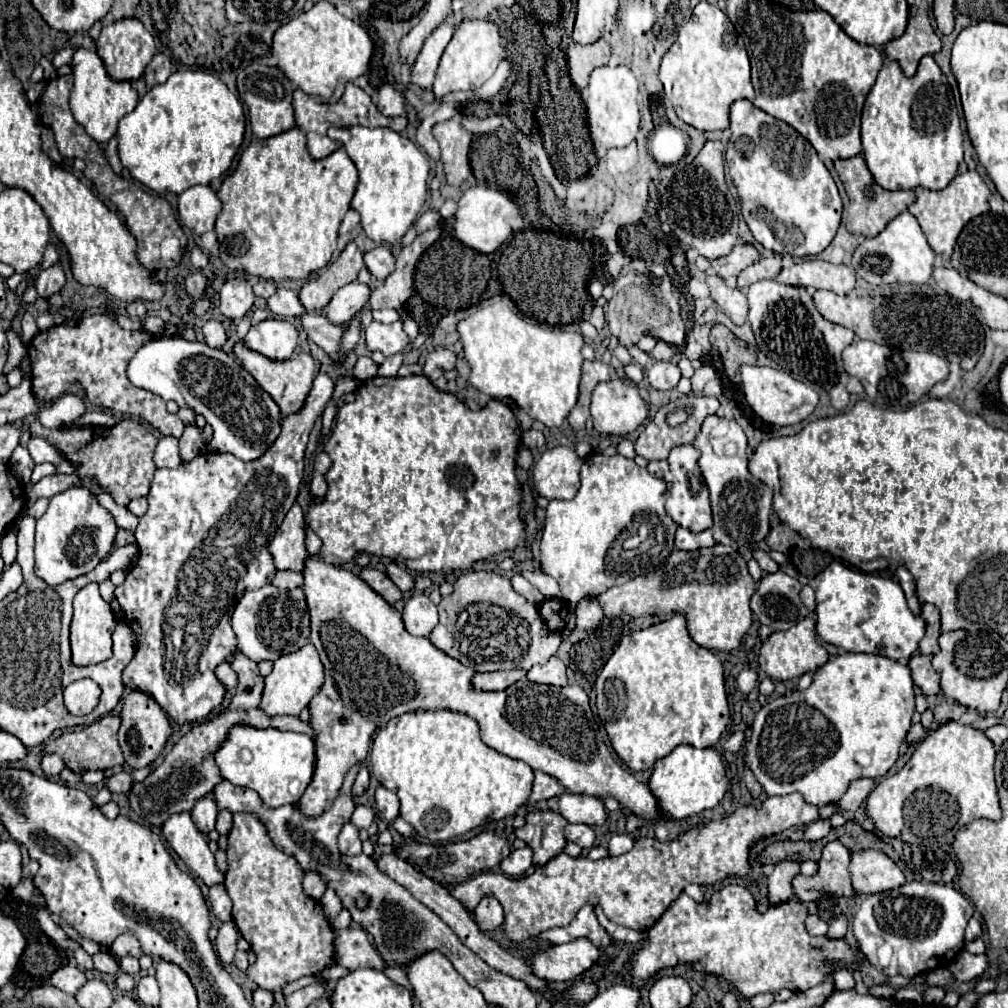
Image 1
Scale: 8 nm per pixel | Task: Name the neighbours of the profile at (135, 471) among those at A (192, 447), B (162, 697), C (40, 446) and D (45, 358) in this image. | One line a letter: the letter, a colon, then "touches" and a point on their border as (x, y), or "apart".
A: apart
B: touches (150, 482)
C: touches (51, 444)
D: touches (141, 420)

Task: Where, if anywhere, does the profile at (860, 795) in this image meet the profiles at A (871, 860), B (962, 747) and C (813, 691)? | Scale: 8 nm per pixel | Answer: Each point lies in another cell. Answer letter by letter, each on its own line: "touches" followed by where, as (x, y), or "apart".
A: apart
B: touches (871, 791)
C: touches (849, 785)

